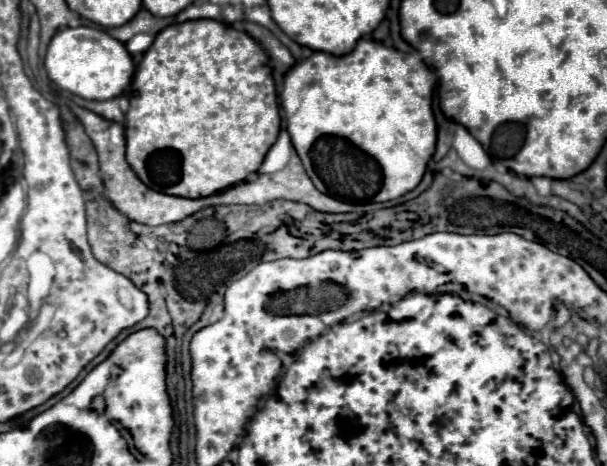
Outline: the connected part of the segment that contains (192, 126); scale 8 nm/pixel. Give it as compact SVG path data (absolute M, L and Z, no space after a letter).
M188 20L164 28L144 54L130 88L126 160L152 190L202 198L256 172L280 132L280 108L268 56L246 32L216 20Z

